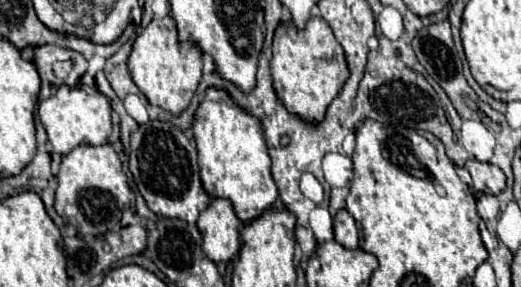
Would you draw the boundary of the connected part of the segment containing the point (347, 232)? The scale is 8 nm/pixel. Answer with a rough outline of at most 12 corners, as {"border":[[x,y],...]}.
{"border":[[347,209],[333,217],[335,241],[357,249],[357,225]]}

